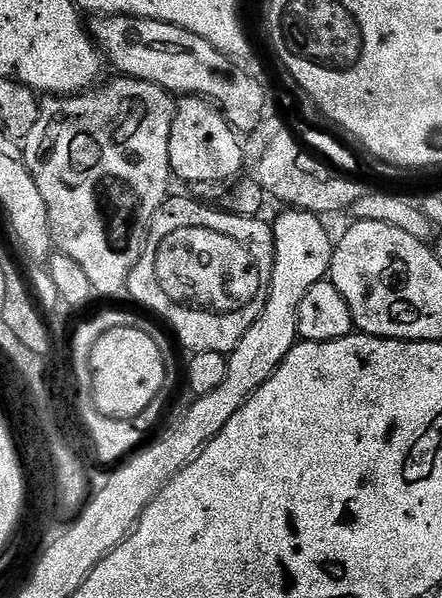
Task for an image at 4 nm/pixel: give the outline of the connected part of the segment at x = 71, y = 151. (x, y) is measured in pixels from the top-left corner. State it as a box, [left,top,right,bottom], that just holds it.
[24,75,175,298]

